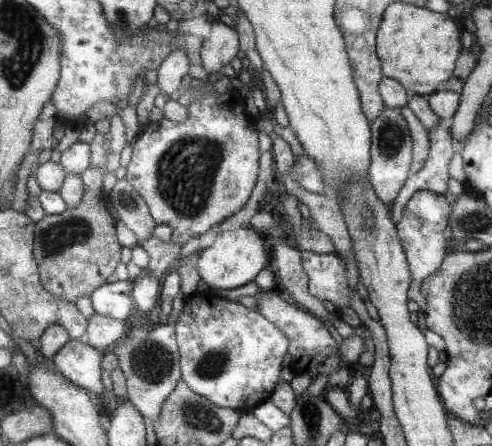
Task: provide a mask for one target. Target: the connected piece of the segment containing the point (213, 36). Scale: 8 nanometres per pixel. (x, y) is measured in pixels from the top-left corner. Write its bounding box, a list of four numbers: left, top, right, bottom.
[201,20,240,79]

